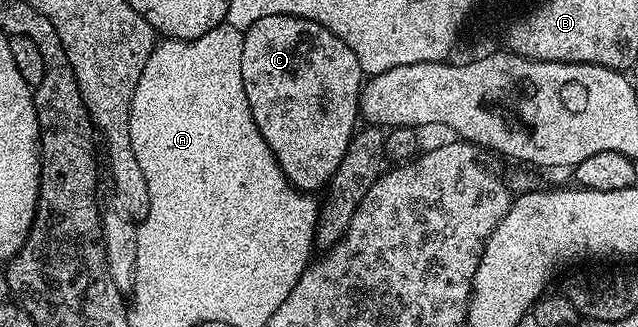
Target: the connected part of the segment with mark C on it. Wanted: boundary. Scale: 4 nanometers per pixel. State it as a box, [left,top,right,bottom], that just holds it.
[242,16,365,194]

